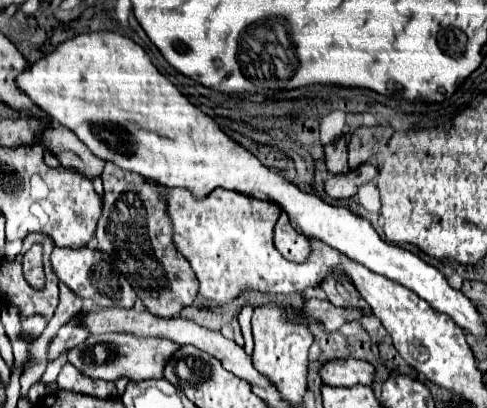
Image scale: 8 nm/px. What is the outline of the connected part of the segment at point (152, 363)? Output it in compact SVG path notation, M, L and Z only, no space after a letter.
M99 334L89 336L83 344L71 348L69 362L91 378L117 380L121 376L127 376L129 380L137 382L147 378L163 378L161 370L177 350L179 350L177 342L169 342L167 338L137 338L133 334Z

